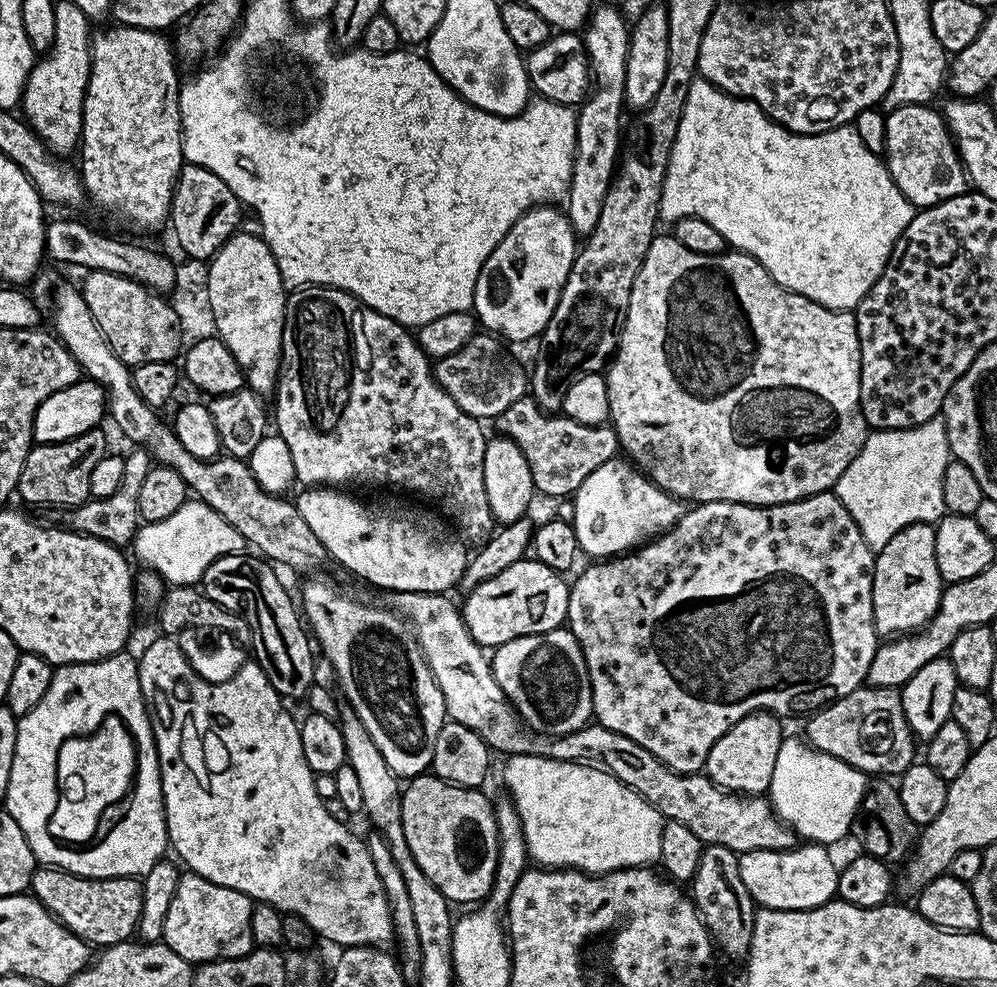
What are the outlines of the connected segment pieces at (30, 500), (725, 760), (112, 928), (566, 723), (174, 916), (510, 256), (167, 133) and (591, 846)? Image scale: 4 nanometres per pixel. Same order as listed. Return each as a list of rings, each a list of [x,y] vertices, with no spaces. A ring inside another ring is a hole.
[[[92,428],[78,438],[57,444],[36,444],[28,452],[22,466],[16,492],[28,504],[84,504],[90,498],[90,474],[94,466],[106,455],[104,436],[100,428]]]
[[[752,712],[742,722],[730,726],[710,750],[703,771],[708,779],[714,781],[725,792],[759,796],[767,793],[774,778],[778,762],[780,743],[786,739],[786,732],[780,729],[781,717],[770,712]]]
[[[42,866],[32,875],[30,890],[40,904],[76,936],[91,945],[105,948],[127,943],[135,935],[142,910],[141,886],[137,877],[90,879],[64,869]]]
[[[567,627],[514,638],[495,649],[490,659],[498,686],[502,686],[516,713],[532,731],[542,736],[561,736],[584,727],[593,719],[586,662]]]
[[[191,870],[181,871],[178,890],[166,914],[163,943],[182,954],[189,964],[211,964],[213,960],[242,958],[254,950],[250,914],[254,901],[238,890],[218,886]]]
[[[537,206],[528,209],[514,222],[514,226],[504,235],[502,242],[486,258],[474,286],[472,308],[481,325],[489,333],[508,340],[532,340],[543,333],[558,306],[558,298],[566,286],[572,264],[578,251],[578,236],[572,231],[571,222],[563,211],[556,206]]]
[[[111,26],[105,32],[100,32],[91,37],[92,65],[89,72],[88,89],[85,90],[84,100],[84,127],[81,130],[78,145],[78,155],[80,154],[81,164],[78,164],[80,178],[84,182],[84,190],[89,201],[93,200],[100,208],[105,208],[108,212],[113,212],[116,216],[121,216],[124,220],[129,220],[132,224],[137,224],[140,228],[156,228],[160,223],[167,221],[172,207],[172,192],[176,188],[176,179],[180,176],[180,169],[185,163],[184,141],[182,139],[182,129],[180,127],[180,90],[182,79],[176,73],[177,57],[174,55],[173,45],[167,35],[150,28],[125,28],[123,26]]]
[[[510,756],[506,763],[506,792],[521,819],[527,855],[537,865],[599,874],[659,861],[664,817],[608,772],[541,756]]]

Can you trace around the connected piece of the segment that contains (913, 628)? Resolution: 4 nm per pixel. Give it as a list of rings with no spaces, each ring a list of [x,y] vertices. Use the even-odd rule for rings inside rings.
[[[911,524],[880,552],[875,553],[876,565],[872,579],[872,597],[874,598],[874,626],[877,637],[895,638],[920,631],[938,610],[940,593],[946,585],[940,579],[938,558],[936,557],[936,530],[931,524]]]

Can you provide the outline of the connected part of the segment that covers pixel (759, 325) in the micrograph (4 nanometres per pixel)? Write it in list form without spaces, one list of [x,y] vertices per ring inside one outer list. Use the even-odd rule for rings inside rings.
[[[672,234],[653,236],[650,250],[646,250],[646,258],[638,270],[638,278],[630,294],[620,344],[606,369],[606,379],[610,424],[616,429],[623,455],[662,491],[693,505],[723,500],[757,506],[789,504],[835,489],[838,478],[846,466],[854,462],[870,431],[860,405],[860,343],[856,318],[851,311],[827,308],[802,294],[783,288],[746,252],[725,250],[716,256],[694,254],[694,250],[686,250],[686,246],[682,246],[682,242],[678,242]]]

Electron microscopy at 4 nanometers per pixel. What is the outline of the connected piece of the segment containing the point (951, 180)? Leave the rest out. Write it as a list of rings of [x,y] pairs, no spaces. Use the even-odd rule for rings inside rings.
[[[907,104],[891,109],[884,118],[886,142],[883,155],[888,173],[898,190],[902,190],[902,194],[917,209],[941,204],[943,200],[960,196],[966,191],[964,161],[960,159],[949,125],[934,109],[927,104]]]

